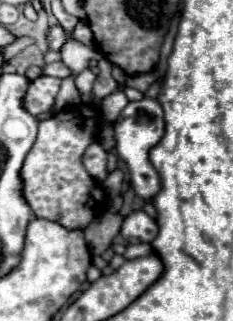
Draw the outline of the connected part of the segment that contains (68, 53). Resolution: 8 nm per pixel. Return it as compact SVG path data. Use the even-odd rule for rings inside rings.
M66 38L66 46L62 46L60 54L62 54L62 62L70 68L72 76L80 74L84 68L88 68L90 60L96 58L96 48L94 46L84 46L82 42L74 40L74 38Z

